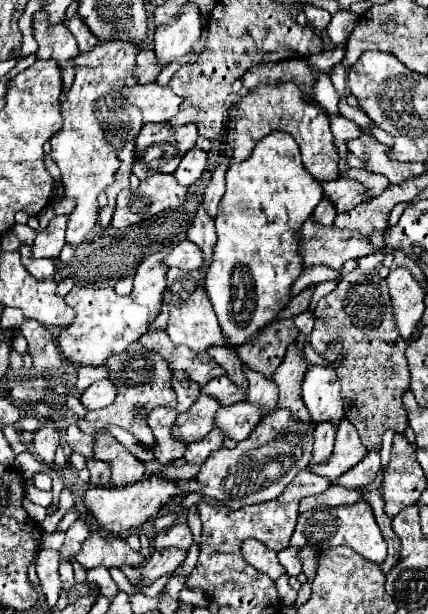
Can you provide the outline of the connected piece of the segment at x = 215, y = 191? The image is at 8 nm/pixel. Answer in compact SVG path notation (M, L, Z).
M223 163L219 167L215 167L213 171L213 177L211 177L211 183L203 195L203 207L209 211L211 217L217 215L217 205L225 193L225 171L227 171L227 165L229 163Z

